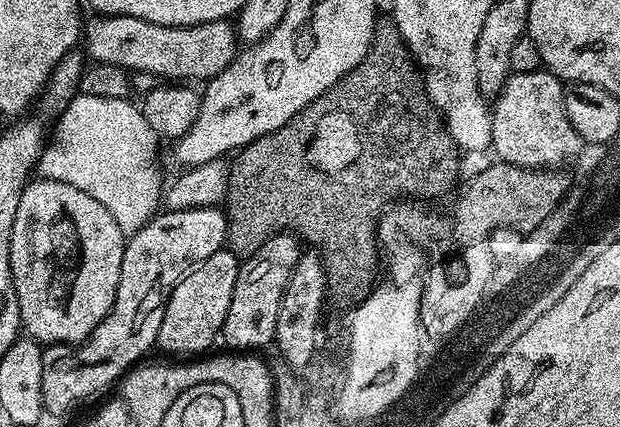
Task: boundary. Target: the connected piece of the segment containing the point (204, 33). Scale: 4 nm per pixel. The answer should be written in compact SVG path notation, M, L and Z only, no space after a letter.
M99 16L94 19L85 24L85 44L87 40L90 59L97 64L124 68L129 74L144 72L167 82L206 82L221 74L237 51L237 28L230 19L188 28L161 26L132 16Z

